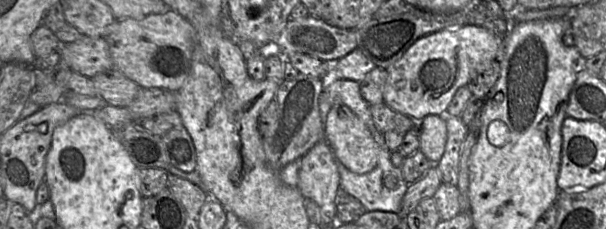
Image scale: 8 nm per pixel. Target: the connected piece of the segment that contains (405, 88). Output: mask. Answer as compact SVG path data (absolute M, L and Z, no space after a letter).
M476 25L449 27L418 39L404 55L387 68L388 78L383 92L384 103L392 110L420 122L428 115L444 115L456 91L469 85L492 61L498 59L502 44L489 30Z

